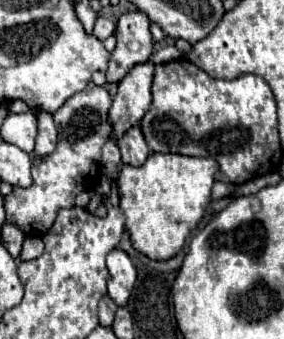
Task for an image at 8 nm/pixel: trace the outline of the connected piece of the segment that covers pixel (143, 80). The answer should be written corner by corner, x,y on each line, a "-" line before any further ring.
140,63
130,69
130,73
118,83
118,93
110,107
110,123
114,127
114,137
118,139
124,131
138,125
152,103
152,77
154,63

